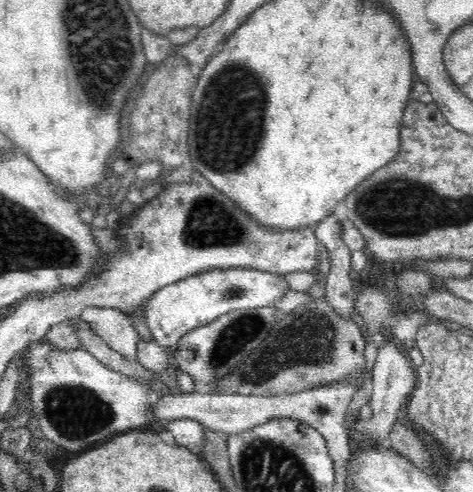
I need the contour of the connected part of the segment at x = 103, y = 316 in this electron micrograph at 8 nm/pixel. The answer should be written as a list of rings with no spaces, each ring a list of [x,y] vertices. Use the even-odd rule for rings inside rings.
[[[86,307],[80,318],[89,323],[96,335],[99,335],[114,351],[117,351],[124,359],[134,360],[137,357],[137,349],[140,336],[126,316],[119,309],[109,307]]]

